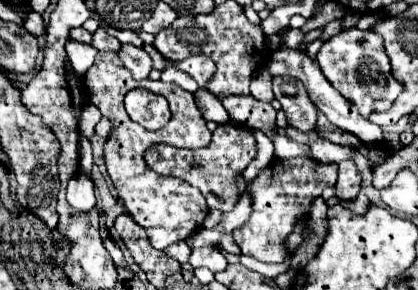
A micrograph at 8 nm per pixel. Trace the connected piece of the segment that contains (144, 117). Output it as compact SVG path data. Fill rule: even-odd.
M133 89L125 95L125 107L129 117L149 131L165 127L171 117L167 117L167 103L163 97L153 95L147 89Z

